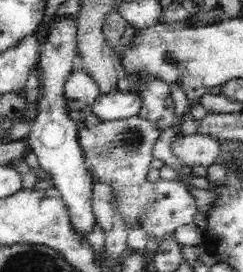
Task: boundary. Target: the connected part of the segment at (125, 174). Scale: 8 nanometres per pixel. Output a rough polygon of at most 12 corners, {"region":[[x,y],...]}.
{"region":[[136,115],[78,125],[94,181],[128,231],[192,224],[186,184],[147,178],[164,129]]}

